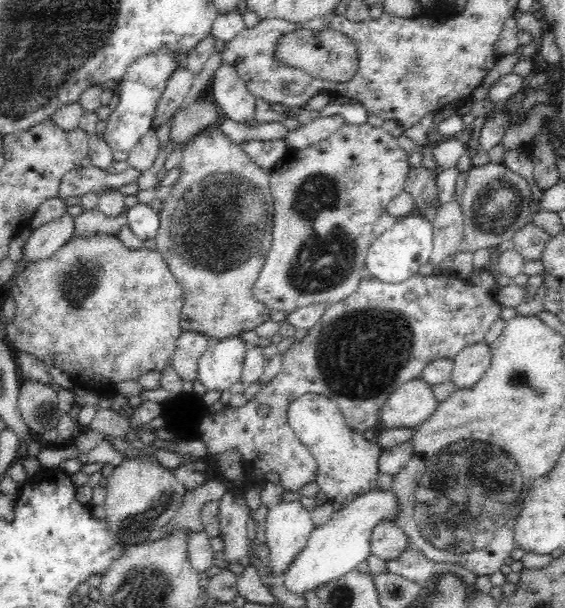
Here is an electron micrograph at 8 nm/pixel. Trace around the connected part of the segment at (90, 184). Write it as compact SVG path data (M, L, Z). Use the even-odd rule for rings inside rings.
M94 164L65 173L59 183L58 196L62 199L67 197L82 197L85 193L98 192L102 190L122 187L128 183L138 181L140 170L128 166L123 172L110 173L96 167Z

